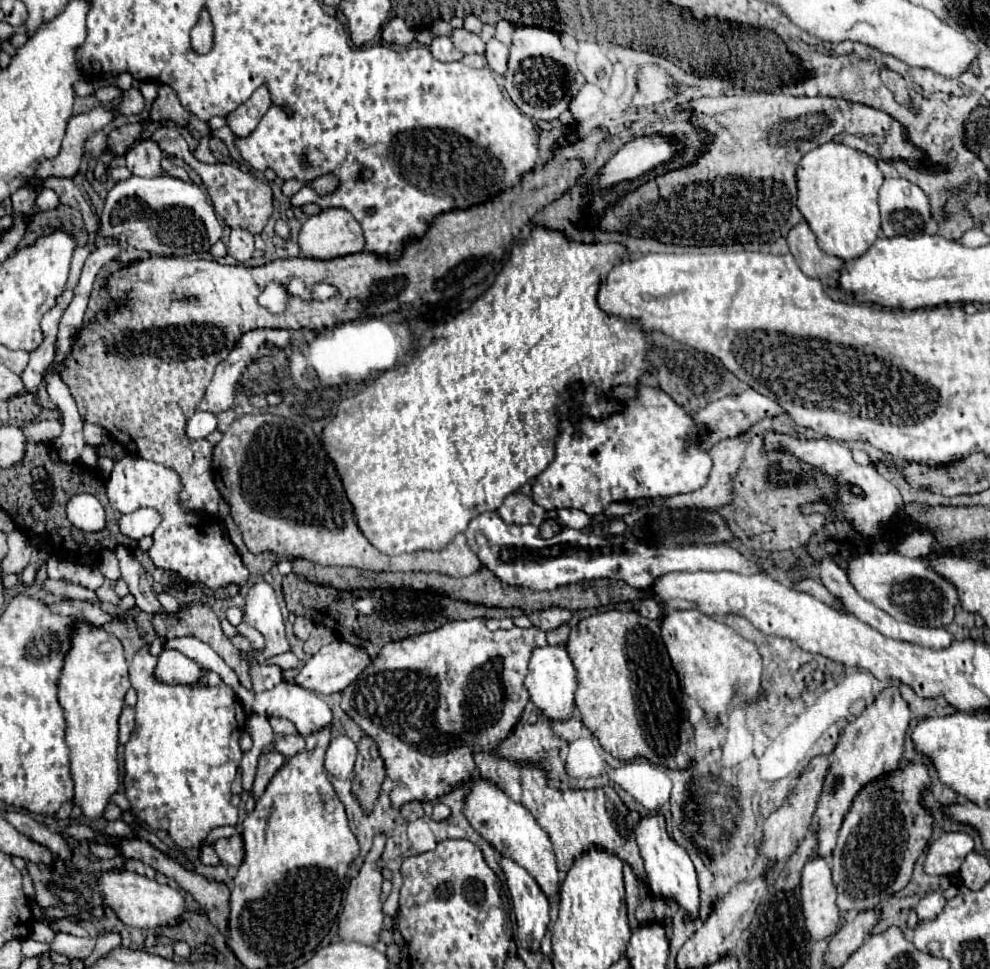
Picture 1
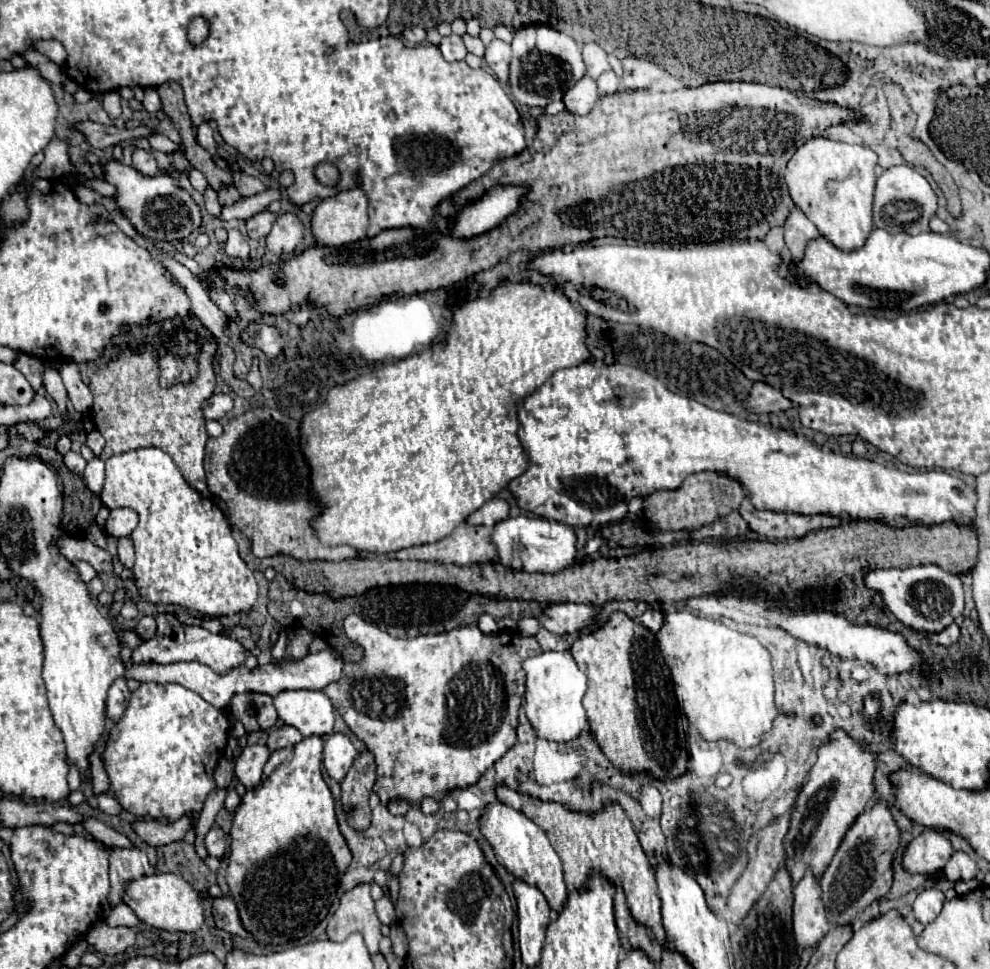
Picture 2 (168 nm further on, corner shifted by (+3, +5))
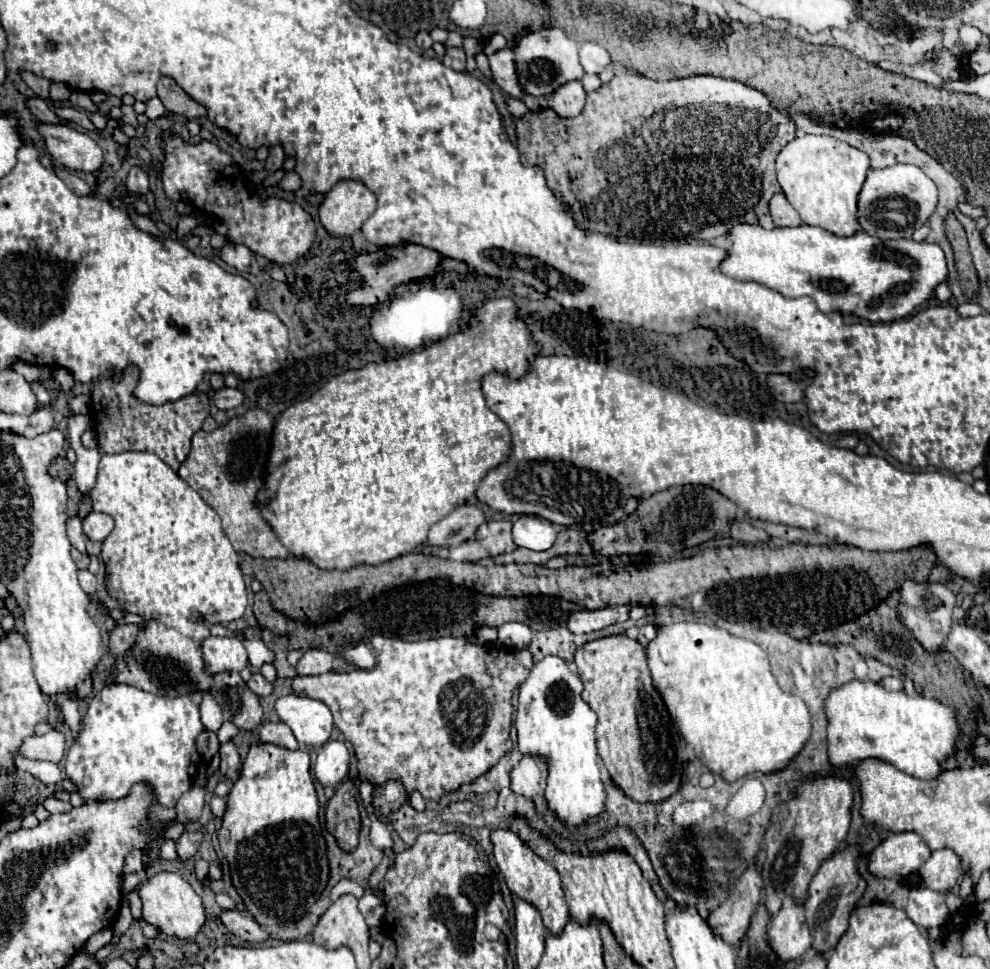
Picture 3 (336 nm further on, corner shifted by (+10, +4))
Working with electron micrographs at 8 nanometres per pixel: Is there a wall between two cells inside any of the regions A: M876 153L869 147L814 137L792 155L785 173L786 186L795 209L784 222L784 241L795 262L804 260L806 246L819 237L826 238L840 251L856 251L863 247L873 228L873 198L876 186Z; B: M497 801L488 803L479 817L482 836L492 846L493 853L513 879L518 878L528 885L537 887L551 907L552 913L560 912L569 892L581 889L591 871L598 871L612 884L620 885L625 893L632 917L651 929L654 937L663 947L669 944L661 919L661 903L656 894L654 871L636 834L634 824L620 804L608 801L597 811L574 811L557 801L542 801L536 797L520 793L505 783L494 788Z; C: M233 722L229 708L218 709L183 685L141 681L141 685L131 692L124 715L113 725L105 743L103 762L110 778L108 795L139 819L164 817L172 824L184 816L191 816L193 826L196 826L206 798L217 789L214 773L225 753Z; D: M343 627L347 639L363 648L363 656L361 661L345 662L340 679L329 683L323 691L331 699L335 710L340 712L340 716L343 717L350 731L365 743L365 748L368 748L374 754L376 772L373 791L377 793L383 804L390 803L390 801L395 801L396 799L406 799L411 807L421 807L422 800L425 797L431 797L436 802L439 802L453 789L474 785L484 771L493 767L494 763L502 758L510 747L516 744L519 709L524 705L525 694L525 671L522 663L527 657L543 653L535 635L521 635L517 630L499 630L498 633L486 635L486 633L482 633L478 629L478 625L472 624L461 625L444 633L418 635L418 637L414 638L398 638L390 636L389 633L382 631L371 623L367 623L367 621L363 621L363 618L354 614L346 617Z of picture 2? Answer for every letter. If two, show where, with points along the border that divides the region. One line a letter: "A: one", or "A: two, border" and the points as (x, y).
A: two, border (795, 208), (799, 208), (807, 216), (821, 236)
B: two, border (497, 800), (525, 814), (547, 837), (561, 862), (563, 879), (569, 891)
C: one
D: one

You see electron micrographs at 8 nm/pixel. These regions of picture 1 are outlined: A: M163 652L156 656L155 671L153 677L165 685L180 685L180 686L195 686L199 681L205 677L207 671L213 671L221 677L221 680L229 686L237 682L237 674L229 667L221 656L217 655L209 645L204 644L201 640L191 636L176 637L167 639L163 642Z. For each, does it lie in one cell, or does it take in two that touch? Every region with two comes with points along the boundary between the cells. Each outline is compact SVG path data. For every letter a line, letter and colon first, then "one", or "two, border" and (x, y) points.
A: two, border (163, 651), (165, 649), (177, 649), (208, 670)

